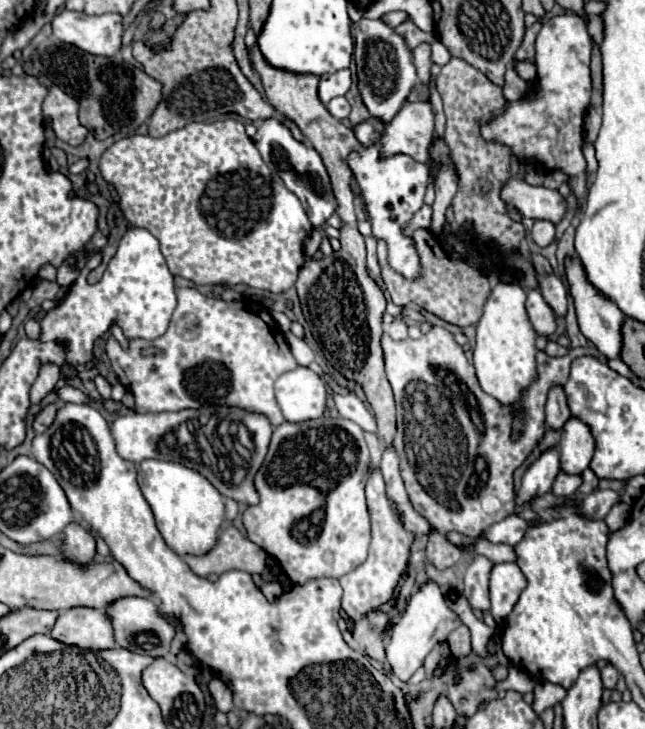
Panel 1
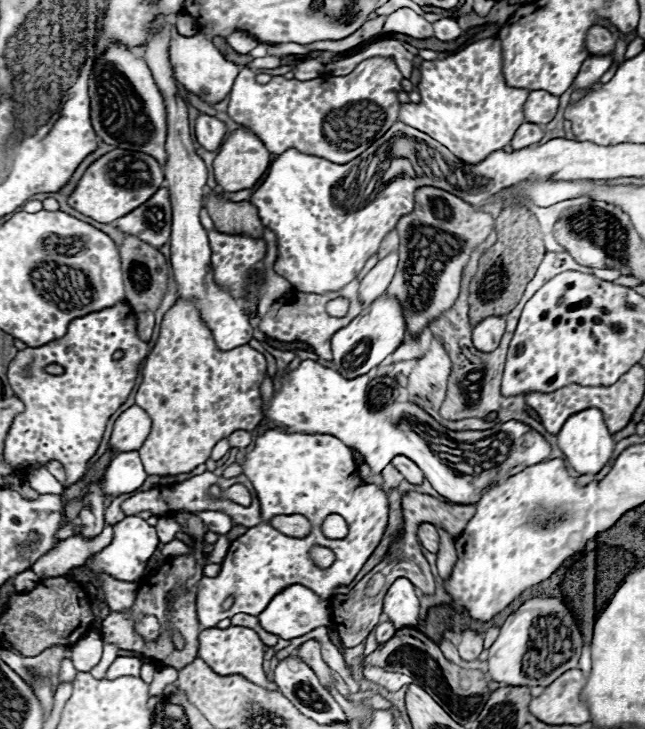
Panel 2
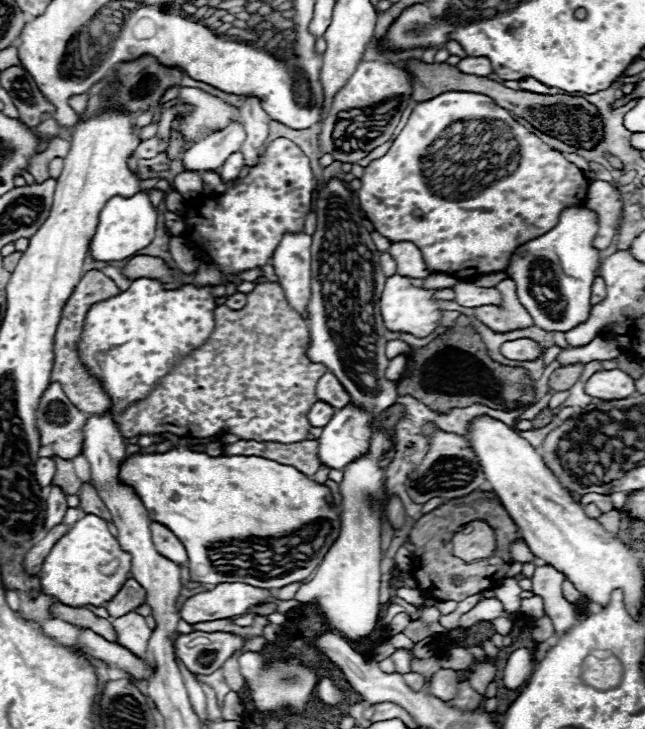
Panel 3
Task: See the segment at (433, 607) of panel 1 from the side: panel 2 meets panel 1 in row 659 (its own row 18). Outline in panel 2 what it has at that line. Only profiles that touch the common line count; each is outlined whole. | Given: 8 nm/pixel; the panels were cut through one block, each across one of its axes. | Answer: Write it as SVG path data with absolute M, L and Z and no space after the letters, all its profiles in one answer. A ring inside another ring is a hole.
M398 8L386 18L384 34L406 34L412 38L428 38L428 20L410 8Z

